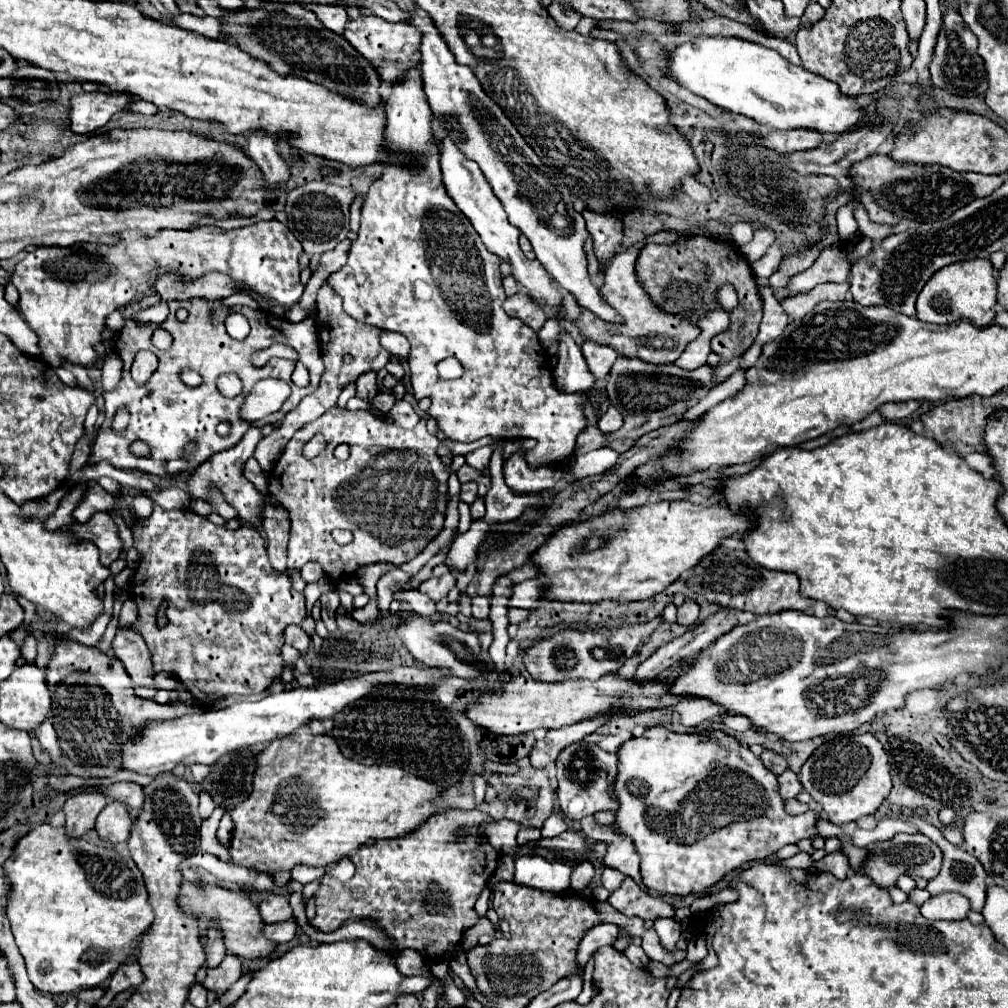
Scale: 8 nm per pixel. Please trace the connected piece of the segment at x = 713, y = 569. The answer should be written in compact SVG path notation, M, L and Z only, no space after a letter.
M718 546L712 554L704 556L692 570L684 586L690 592L700 592L708 602L716 602L722 608L744 610L756 616L778 614L784 610L800 610L800 592L798 592L798 576L792 572L774 572L762 566L756 566L744 550L730 550L726 546Z

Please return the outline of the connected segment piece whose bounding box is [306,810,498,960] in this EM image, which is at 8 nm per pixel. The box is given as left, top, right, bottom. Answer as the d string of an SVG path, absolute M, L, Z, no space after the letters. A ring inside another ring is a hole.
M442 810L428 818L412 834L360 846L360 850L352 854L352 862L356 866L356 874L352 876L352 880L348 884L340 884L334 878L328 878L326 884L320 884L318 892L306 906L308 922L320 932L332 932L340 928L346 918L372 918L382 924L388 936L396 940L396 946L400 950L414 948L428 960L444 956L444 952L452 944L462 940L462 932L478 922L474 902L496 870L498 852L490 846L480 830L488 820L490 816L480 810ZM460 826L468 828L466 840L454 838L454 830Z

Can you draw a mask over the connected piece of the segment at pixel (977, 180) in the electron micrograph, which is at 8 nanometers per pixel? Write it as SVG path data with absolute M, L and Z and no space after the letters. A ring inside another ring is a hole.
M966 172L964 174L966 176L966 180L974 186L974 196L976 198L982 198L982 196L988 196L988 194L992 194L996 188L1000 188L1002 184L1004 184L1004 180L1006 180L1006 176L1004 174L990 174L990 176L986 176L986 174L976 174L976 172Z

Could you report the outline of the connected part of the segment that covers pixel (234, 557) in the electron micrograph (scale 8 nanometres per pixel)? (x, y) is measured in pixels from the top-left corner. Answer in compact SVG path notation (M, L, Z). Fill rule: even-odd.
M154 506L152 516L148 518L138 518L132 526L132 534L134 534L134 546L138 550L138 568L132 576L130 582L130 598L138 604L138 618L132 624L132 628L136 632L142 634L142 638L148 644L148 650L152 654L152 664L156 672L168 672L172 676L178 676L180 680L226 680L226 682L250 682L250 684L260 684L260 686L270 686L274 682L274 678L278 678L282 674L282 656L280 656L280 648L284 646L284 626L296 622L300 624L306 616L306 602L304 602L304 594L296 592L290 584L288 574L280 574L276 572L270 562L268 562L268 554L266 554L266 542L260 536L260 532L256 528L250 526L240 526L238 530L226 530L222 526L212 524L208 518L198 516L196 512L190 510L162 510L160 506ZM162 602L166 602L166 616L168 616L168 624L164 628L156 626L156 610L162 606Z

